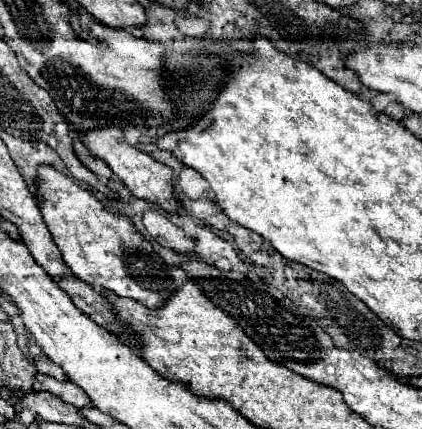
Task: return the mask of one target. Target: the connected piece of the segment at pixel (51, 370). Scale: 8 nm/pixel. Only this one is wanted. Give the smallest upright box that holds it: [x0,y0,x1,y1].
[29,342,69,380]

